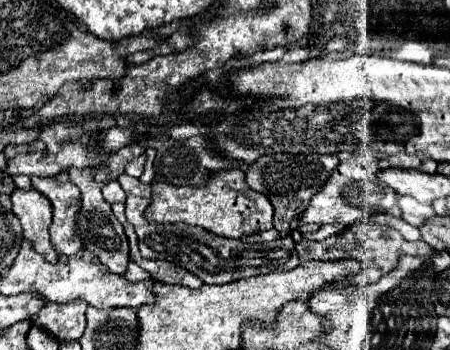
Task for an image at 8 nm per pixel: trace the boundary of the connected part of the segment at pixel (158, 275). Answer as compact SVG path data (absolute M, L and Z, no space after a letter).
M124 202L114 203L112 204L112 211L122 223L124 231L126 231L126 235L128 235L132 261L136 261L142 269L146 269L146 271L154 277L154 281L170 283L170 285L186 285L186 287L192 287L192 289L202 287L202 281L200 281L196 275L192 275L190 271L186 271L186 269L170 263L170 261L154 261L154 259L144 259L144 257L140 255L138 241L136 241L136 233L134 227L126 220L124 207Z

